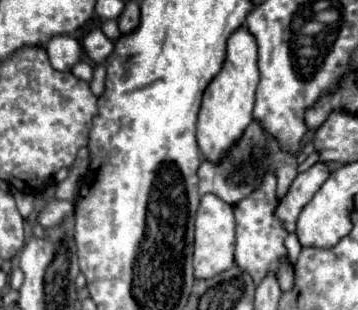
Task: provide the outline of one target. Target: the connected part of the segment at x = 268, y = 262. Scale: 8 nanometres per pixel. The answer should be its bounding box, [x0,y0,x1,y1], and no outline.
[235,176,287,284]

